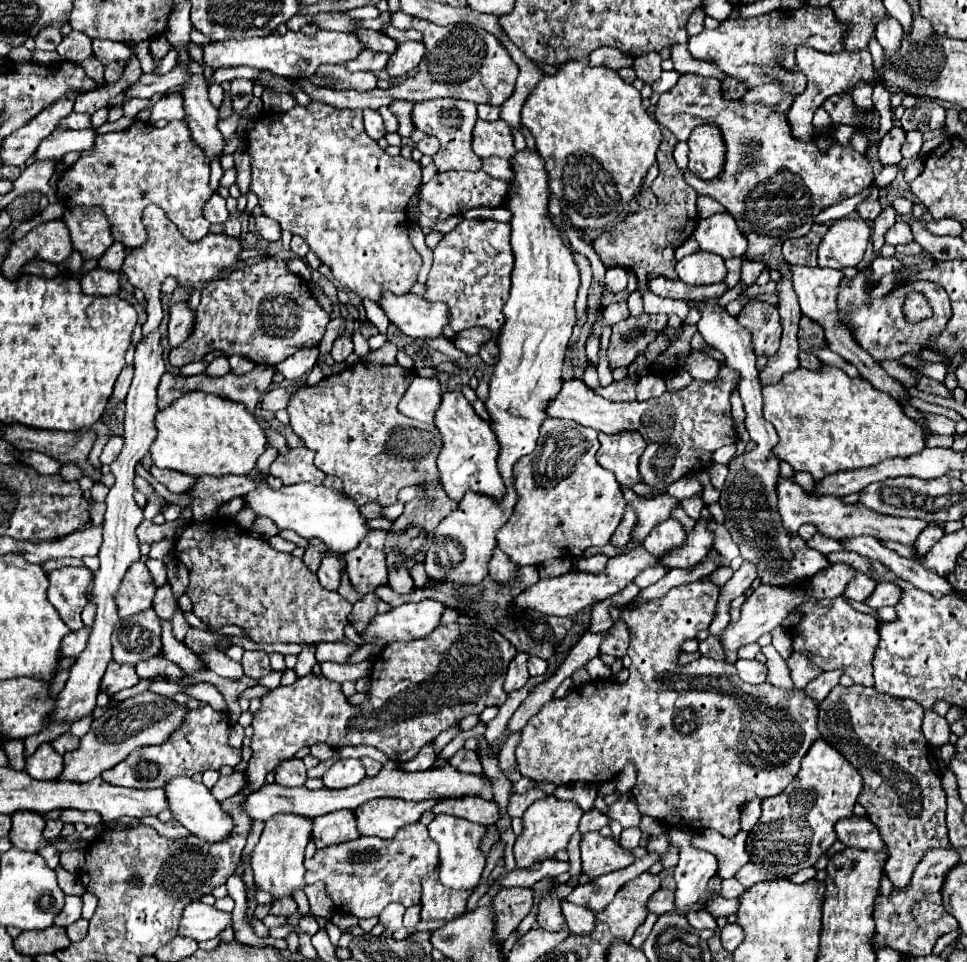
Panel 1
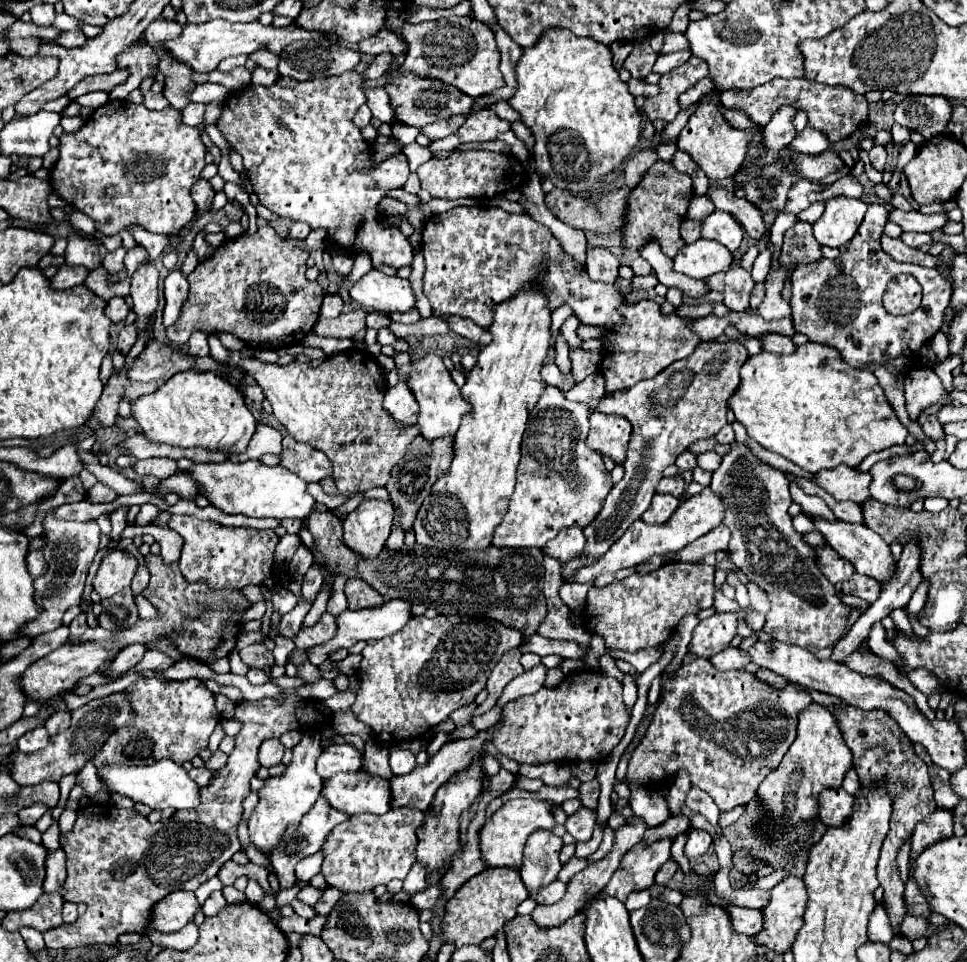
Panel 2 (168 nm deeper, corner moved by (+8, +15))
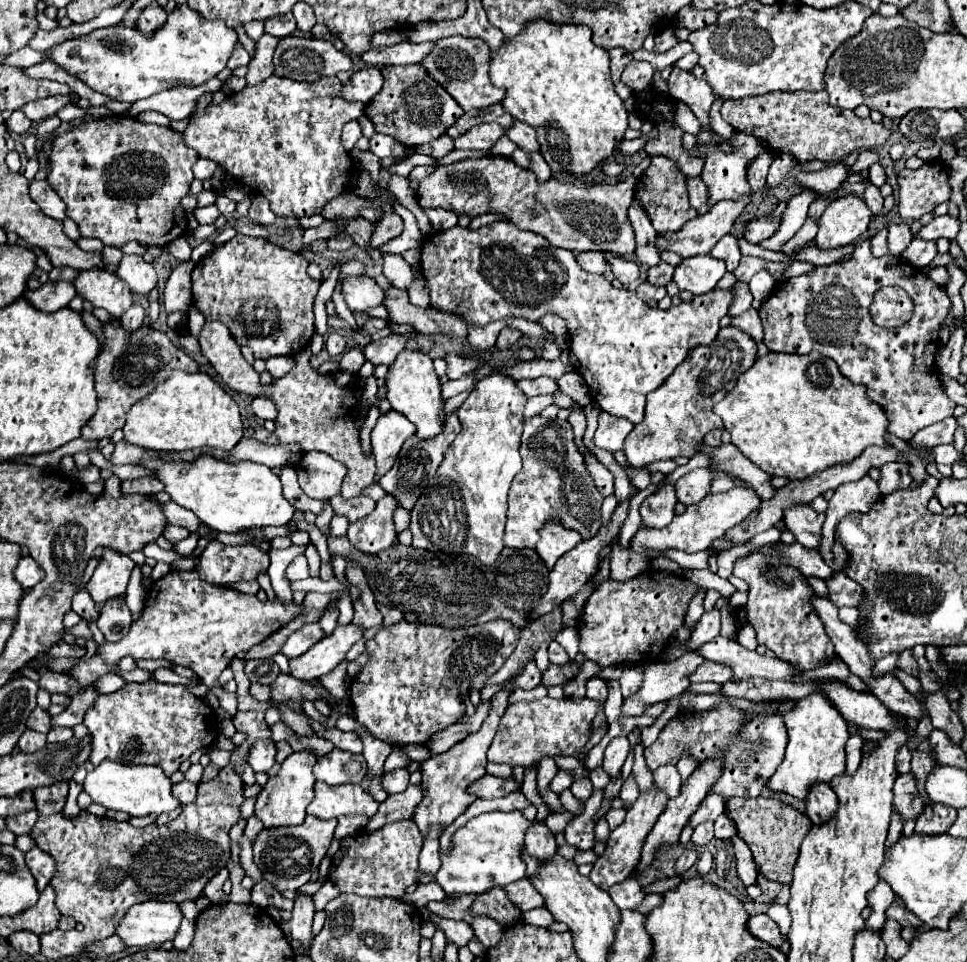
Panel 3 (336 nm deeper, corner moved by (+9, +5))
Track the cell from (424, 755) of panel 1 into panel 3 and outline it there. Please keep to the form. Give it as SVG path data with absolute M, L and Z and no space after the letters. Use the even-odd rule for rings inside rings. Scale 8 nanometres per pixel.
M406 768L384 772L384 776L382 776L382 788L384 788L384 792L388 796L390 794L398 794L398 792L402 792L402 790L408 788L408 778L410 778L410 772Z

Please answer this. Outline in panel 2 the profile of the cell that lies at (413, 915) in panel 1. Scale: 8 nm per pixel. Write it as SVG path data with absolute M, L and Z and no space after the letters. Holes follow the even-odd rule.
M419 862L413 864L411 872L407 874L407 878L403 880L403 892L413 896L417 892L423 892L427 888L427 882L425 882L425 872L423 872L423 866Z

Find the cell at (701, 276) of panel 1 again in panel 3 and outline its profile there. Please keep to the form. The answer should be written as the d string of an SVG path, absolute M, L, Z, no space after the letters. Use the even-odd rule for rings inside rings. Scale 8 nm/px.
M692 256L684 258L674 272L674 282L680 290L688 290L694 294L706 294L714 290L718 280L726 274L726 264L706 256Z

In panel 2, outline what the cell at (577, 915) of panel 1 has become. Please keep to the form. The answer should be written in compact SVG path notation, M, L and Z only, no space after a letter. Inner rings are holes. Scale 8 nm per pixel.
M555 880L549 886L545 886L545 888L539 890L537 902L539 904L555 904L555 902L559 902L565 896L565 892L567 892L567 886L561 880Z

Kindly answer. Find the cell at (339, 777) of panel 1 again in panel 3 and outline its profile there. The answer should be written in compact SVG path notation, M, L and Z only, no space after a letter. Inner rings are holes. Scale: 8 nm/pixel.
M334 748L326 756L318 758L314 776L326 784L360 784L366 776L366 760L362 754L354 756L346 750Z

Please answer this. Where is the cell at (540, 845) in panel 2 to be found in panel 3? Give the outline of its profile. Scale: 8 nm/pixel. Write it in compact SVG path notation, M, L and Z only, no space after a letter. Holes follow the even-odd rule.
M532 822L530 830L526 830L526 852L548 860L556 854L556 840L550 828L544 822Z

